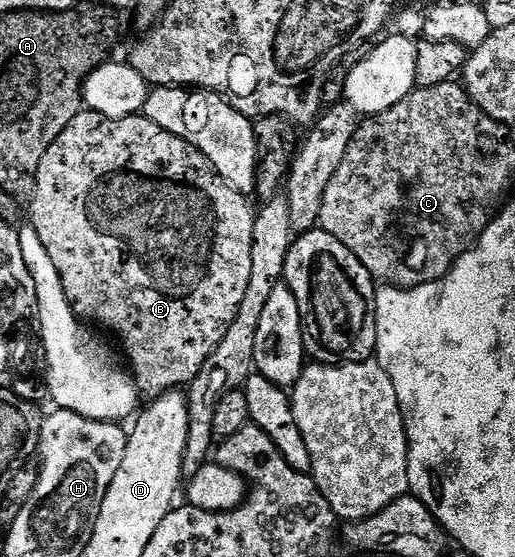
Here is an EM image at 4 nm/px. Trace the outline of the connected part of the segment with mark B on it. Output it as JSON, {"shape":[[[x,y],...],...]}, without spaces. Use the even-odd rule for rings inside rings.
{"shape":[[[89,109],[79,111],[78,115],[48,145],[48,153],[40,161],[40,169],[34,178],[34,193],[29,200],[29,222],[40,233],[40,241],[44,241],[44,249],[48,249],[48,257],[52,257],[52,265],[56,265],[56,273],[60,273],[60,281],[64,285],[64,293],[68,297],[70,307],[78,314],[78,318],[87,324],[99,323],[107,327],[112,334],[118,335],[122,347],[126,350],[125,362],[134,377],[143,396],[157,397],[167,391],[185,388],[200,373],[204,361],[224,341],[224,333],[236,321],[236,313],[240,313],[240,301],[244,301],[244,293],[248,290],[248,280],[252,277],[252,229],[254,228],[255,208],[243,192],[227,185],[207,159],[193,145],[187,143],[181,135],[173,135],[160,125],[148,121],[139,113],[123,119],[103,119],[100,113]]]}

